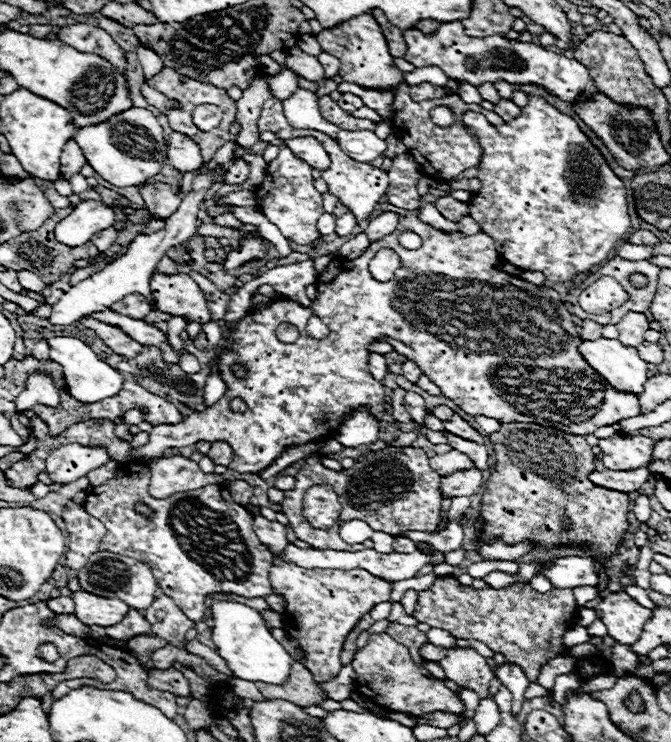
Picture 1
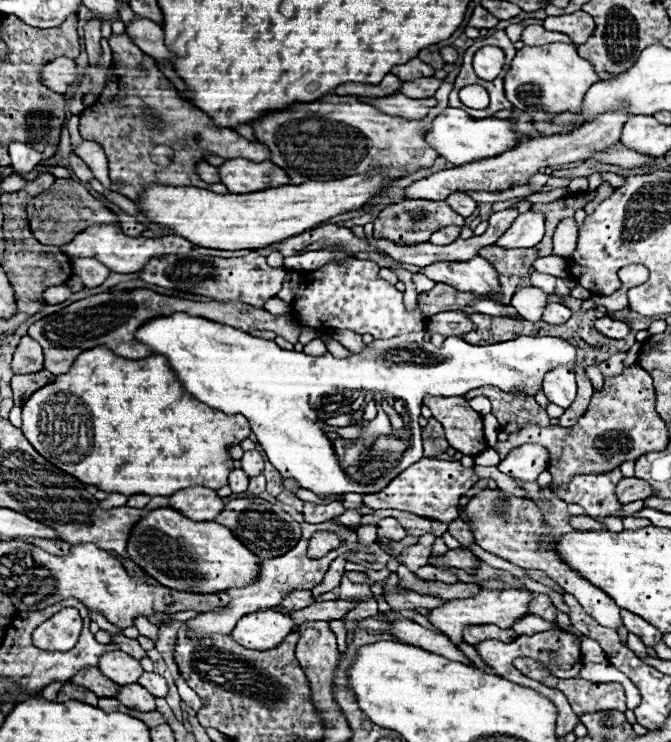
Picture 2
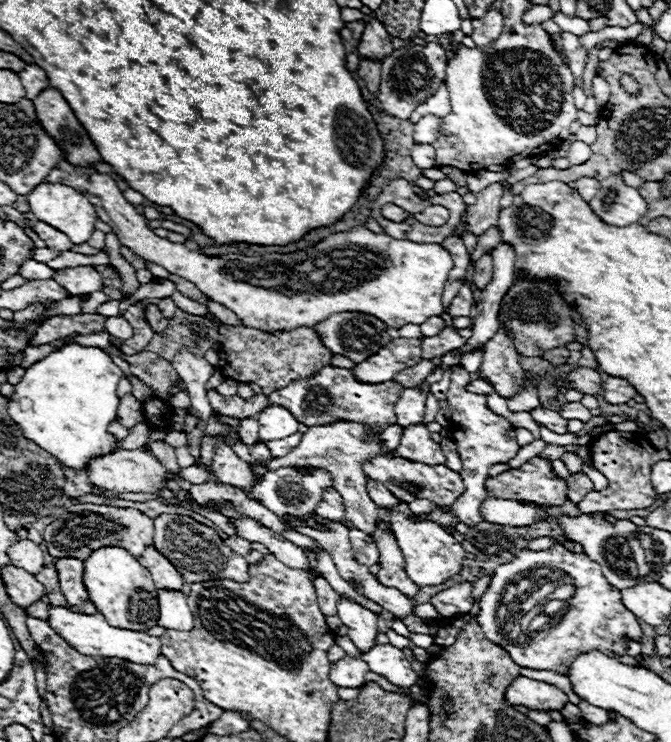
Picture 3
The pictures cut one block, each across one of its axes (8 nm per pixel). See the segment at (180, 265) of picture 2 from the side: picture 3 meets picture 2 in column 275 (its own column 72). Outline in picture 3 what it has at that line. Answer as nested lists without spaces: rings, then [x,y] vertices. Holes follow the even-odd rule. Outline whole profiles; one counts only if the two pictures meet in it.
[[[76,266],[76,268],[56,270],[52,280],[56,280],[68,292],[68,296],[90,294],[90,292],[104,288],[102,276],[92,266]]]

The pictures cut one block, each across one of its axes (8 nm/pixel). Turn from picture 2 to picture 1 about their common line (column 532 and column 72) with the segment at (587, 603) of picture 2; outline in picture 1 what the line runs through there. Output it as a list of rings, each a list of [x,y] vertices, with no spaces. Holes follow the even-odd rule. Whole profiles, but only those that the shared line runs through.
[[[68,502],[64,506],[62,518],[70,534],[64,566],[72,570],[80,570],[86,566],[88,558],[100,550],[98,544],[106,536],[106,528],[98,518],[90,516],[82,506],[74,502]]]

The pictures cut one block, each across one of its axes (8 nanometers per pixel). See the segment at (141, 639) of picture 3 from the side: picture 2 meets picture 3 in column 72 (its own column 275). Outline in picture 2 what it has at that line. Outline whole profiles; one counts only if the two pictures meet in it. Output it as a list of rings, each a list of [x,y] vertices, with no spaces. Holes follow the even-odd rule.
[[[262,610],[262,612],[252,612],[242,616],[236,628],[232,630],[232,636],[244,648],[262,652],[282,644],[284,638],[296,628],[298,624],[290,616],[272,610]]]

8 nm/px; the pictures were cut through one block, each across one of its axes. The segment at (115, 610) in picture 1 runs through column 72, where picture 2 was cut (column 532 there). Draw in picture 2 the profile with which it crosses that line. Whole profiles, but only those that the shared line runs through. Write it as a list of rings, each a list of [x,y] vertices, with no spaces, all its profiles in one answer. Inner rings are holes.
[[[482,588],[478,594],[464,598],[464,600],[450,600],[440,608],[434,608],[430,612],[430,622],[440,628],[454,644],[460,644],[462,638],[462,628],[468,624],[496,624],[500,628],[512,628],[520,618],[530,614],[528,604],[534,600],[534,594],[528,590],[518,590],[518,588],[508,588],[508,590],[486,590]]]

